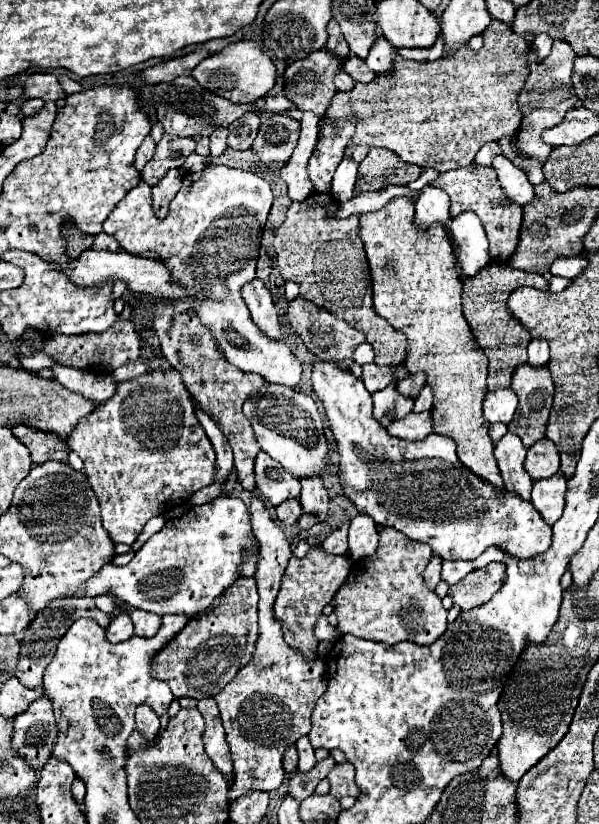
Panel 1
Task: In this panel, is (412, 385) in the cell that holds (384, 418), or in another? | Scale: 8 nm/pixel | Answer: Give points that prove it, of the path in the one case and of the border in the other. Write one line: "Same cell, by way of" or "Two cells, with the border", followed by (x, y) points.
Two cells, with the border (398, 380), (397, 390), (402, 395), (407, 395), (408, 397), (411, 397), (414, 400)

